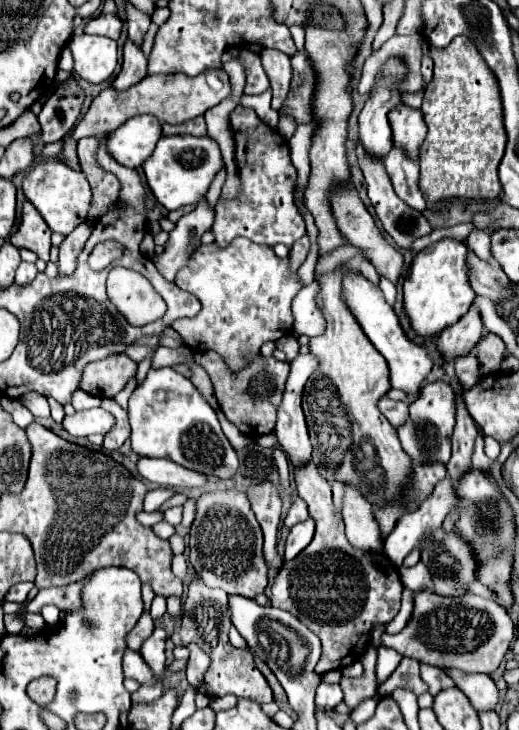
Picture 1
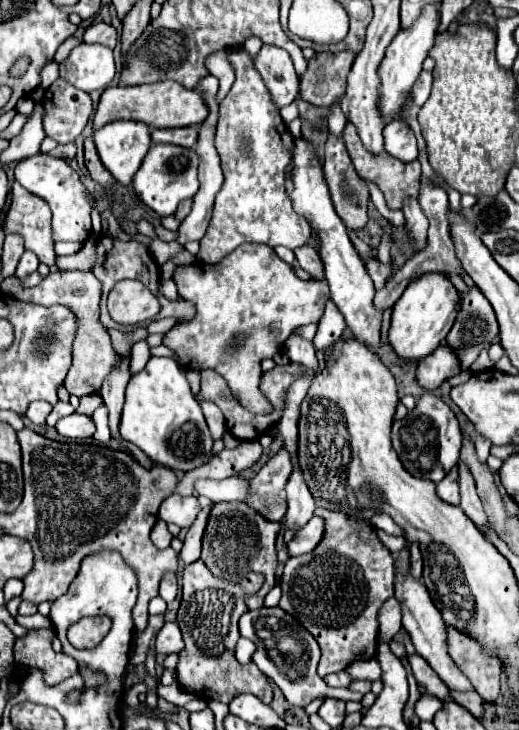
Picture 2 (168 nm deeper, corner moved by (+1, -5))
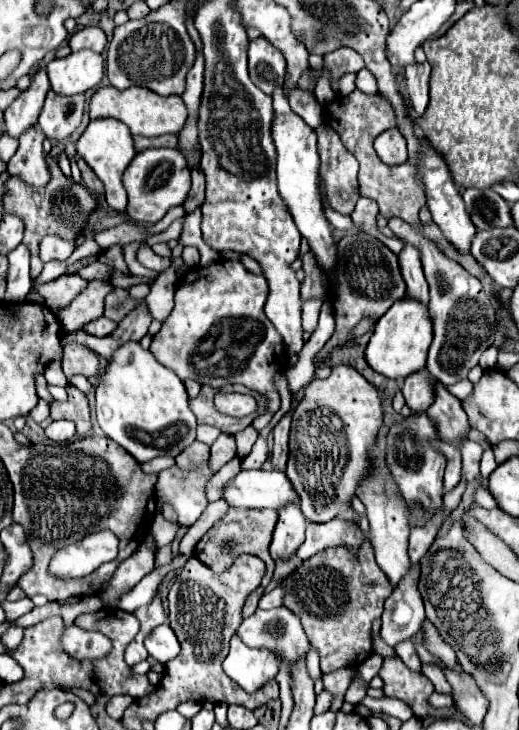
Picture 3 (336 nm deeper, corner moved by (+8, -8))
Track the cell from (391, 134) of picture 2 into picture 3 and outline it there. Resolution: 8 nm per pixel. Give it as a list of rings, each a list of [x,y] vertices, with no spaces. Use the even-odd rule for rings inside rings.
[[[391,128],[391,130],[381,132],[381,134],[375,138],[375,150],[377,150],[377,156],[379,156],[385,164],[389,164],[389,166],[407,162],[405,136],[403,136],[397,128]]]

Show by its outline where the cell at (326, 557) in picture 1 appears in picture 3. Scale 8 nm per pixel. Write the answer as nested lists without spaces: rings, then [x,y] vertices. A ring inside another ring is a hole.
[[[369,540],[363,542],[357,556],[347,548],[329,548],[303,562],[285,584],[285,606],[301,620],[309,642],[321,654],[321,672],[335,672],[339,668],[355,668],[373,652],[371,624],[381,618],[383,602],[391,596],[393,586],[387,574],[377,566]]]

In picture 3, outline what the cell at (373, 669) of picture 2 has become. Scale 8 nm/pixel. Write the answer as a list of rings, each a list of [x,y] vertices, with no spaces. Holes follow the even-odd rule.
[[[339,668],[335,672],[329,672],[323,676],[323,684],[325,684],[325,690],[327,692],[333,692],[333,700],[331,700],[331,706],[329,710],[339,710],[341,704],[343,704],[343,696],[345,696],[345,690],[351,682],[351,674],[353,674],[353,668]]]

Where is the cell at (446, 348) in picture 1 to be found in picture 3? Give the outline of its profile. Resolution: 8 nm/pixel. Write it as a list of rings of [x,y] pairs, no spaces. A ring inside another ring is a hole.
[[[427,370],[411,374],[403,382],[403,396],[405,404],[411,408],[413,414],[425,412],[433,404],[433,376]]]

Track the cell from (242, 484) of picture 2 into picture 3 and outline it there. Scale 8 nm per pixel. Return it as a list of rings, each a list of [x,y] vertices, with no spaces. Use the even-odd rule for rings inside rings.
[[[241,470],[227,482],[223,498],[235,508],[281,510],[299,500],[293,484],[279,470]]]

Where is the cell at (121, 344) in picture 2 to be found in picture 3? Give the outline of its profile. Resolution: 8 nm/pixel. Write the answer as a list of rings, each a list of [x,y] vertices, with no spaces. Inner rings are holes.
[[[101,316],[99,320],[93,320],[93,322],[89,322],[89,324],[85,324],[87,332],[93,334],[93,336],[107,336],[107,334],[111,334],[111,332],[115,330],[115,326],[117,326],[117,322],[109,320],[109,318],[105,318],[105,316]]]

